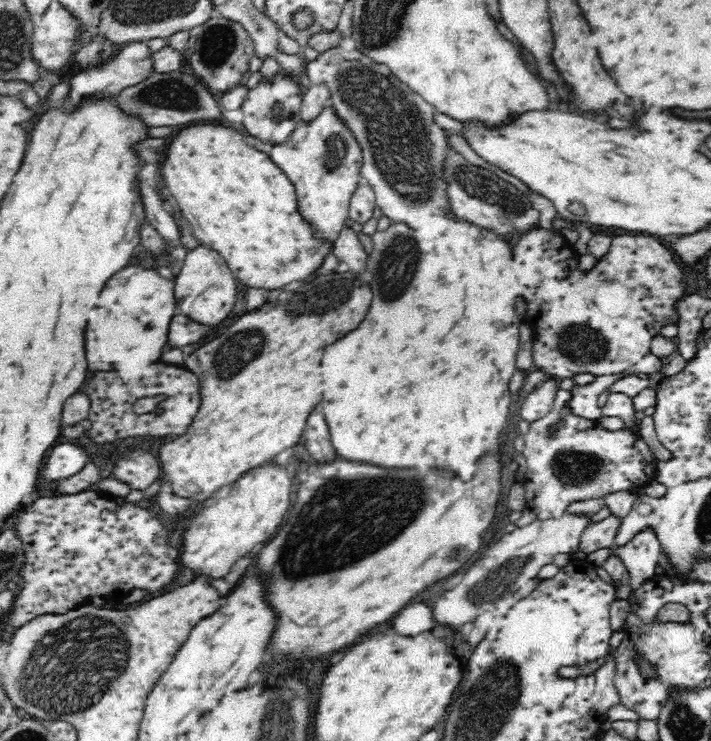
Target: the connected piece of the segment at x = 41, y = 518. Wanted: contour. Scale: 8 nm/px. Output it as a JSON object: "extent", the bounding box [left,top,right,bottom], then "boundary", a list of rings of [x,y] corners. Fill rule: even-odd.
{"extent":[5,490,180,632],"boundary":[[[86,490],[70,496],[38,498],[24,510],[16,528],[25,552],[20,588],[5,616],[12,632],[38,616],[67,614],[90,603],[94,596],[104,598],[104,594],[140,588],[160,594],[176,578],[180,544],[169,547],[164,520],[138,505],[120,504],[102,492]]]}

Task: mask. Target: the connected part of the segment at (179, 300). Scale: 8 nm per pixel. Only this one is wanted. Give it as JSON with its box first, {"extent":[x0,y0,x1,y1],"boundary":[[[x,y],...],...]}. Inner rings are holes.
{"extent":[174,246,238,325],"boundary":[[[198,246],[188,250],[174,283],[177,312],[185,314],[198,324],[217,325],[228,316],[234,302],[238,300],[238,284],[226,259],[215,250]]]}

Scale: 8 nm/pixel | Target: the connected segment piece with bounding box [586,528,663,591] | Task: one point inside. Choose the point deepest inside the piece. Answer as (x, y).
(640, 556)

